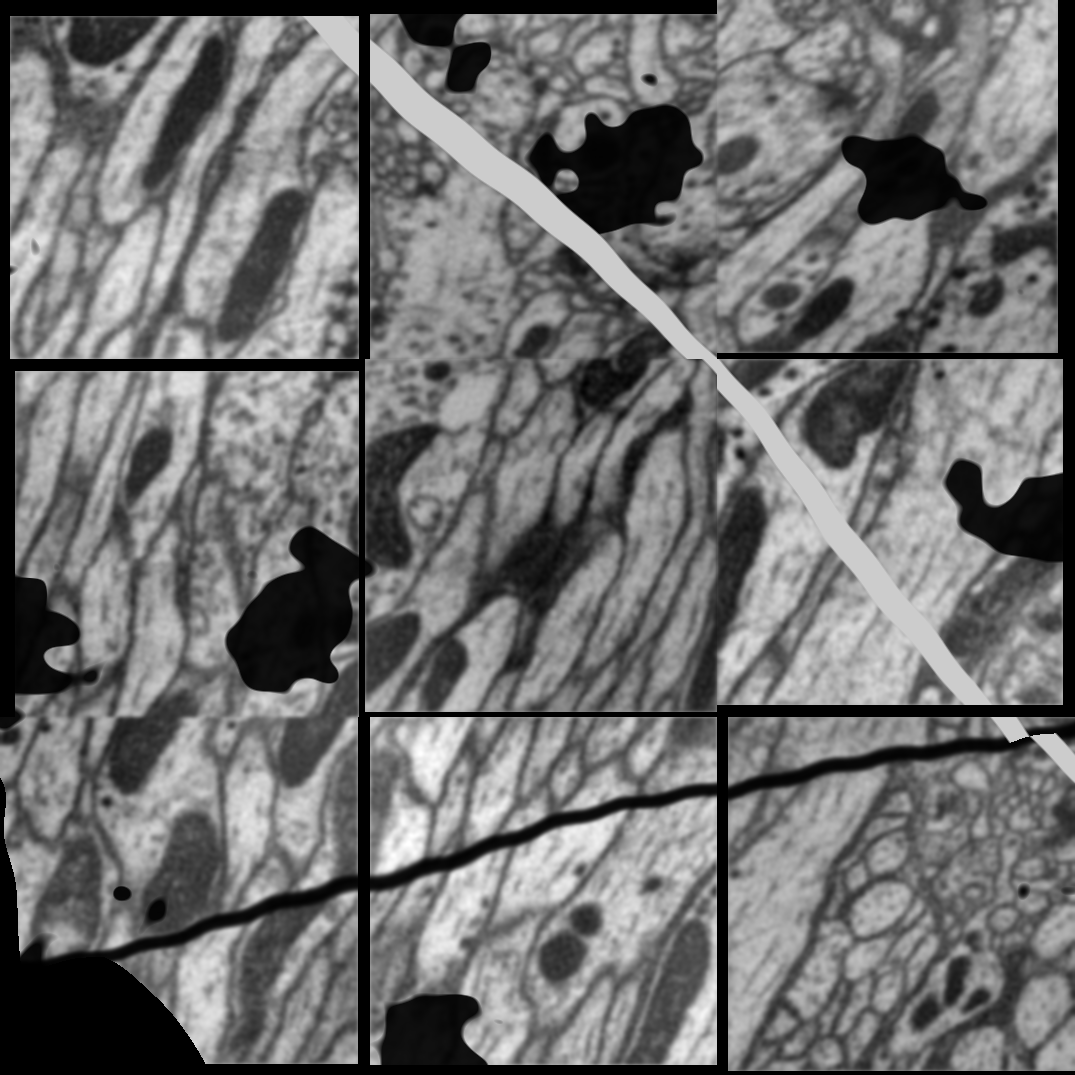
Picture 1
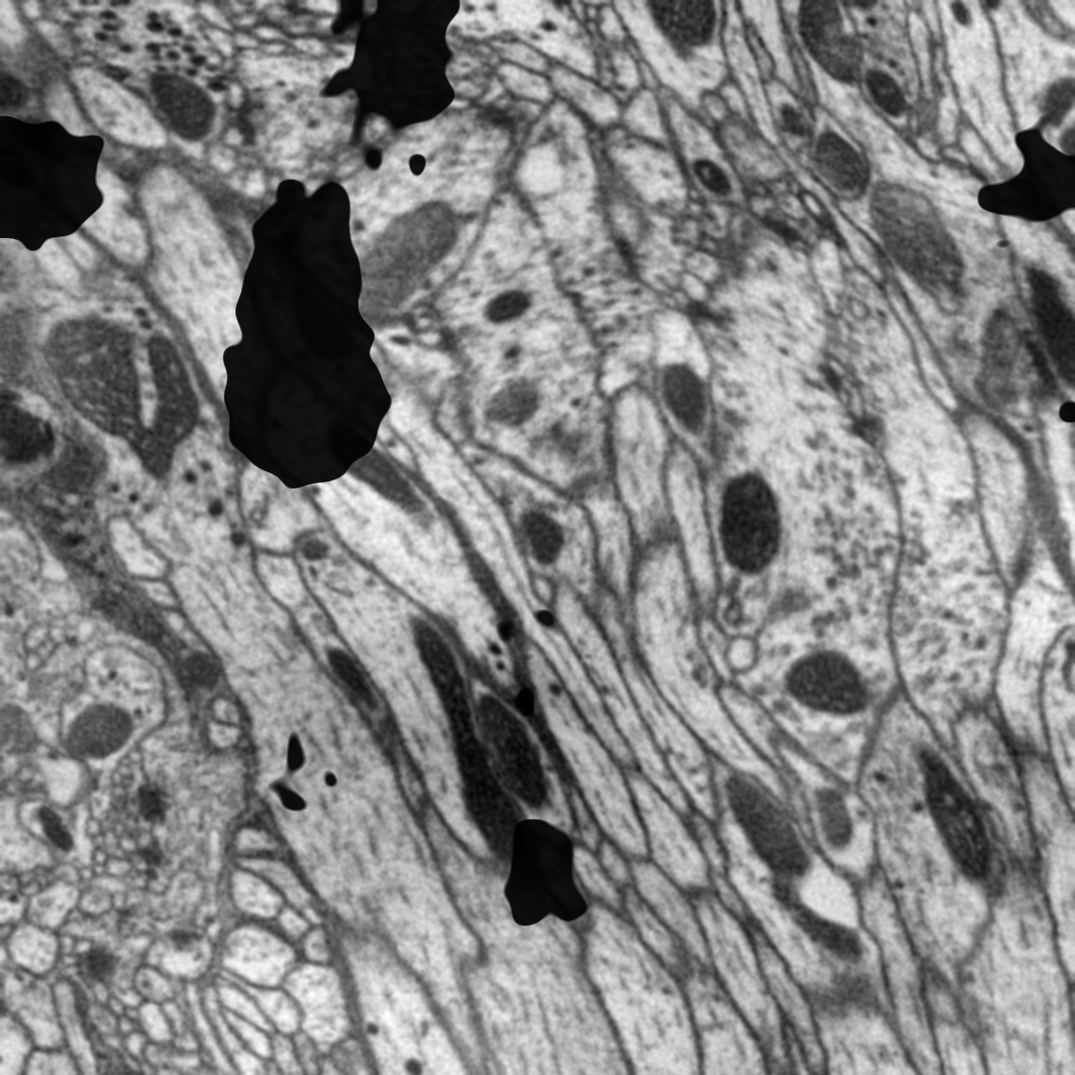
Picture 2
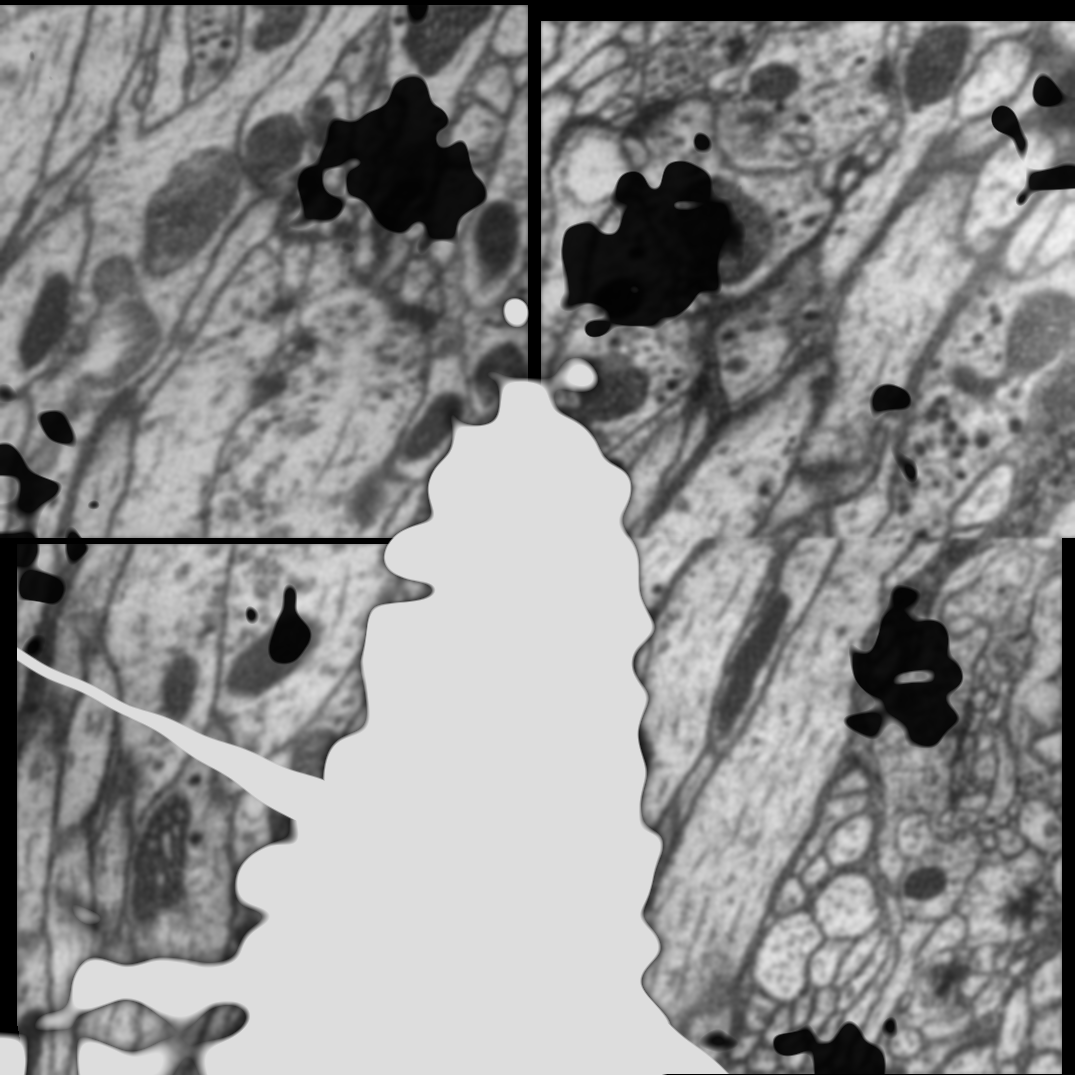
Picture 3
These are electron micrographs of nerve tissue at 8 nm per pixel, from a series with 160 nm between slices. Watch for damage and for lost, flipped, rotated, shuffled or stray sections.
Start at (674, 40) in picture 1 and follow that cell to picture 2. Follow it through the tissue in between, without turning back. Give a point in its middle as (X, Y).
(604, 113)

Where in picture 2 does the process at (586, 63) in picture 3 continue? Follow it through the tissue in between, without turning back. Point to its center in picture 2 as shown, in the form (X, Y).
(526, 57)

